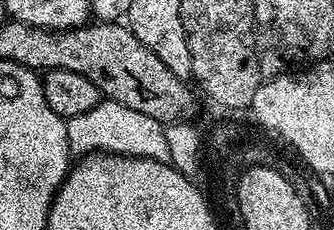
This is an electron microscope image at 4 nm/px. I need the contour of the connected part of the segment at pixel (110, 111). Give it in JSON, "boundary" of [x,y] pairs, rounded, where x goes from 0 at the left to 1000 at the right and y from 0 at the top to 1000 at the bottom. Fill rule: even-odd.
{"boundary":[[[323,430],[302,435],[272,483],[204,513],[201,622],[210,670],[263,674],[272,665],[359,665],[368,683],[437,683],[467,700],[503,704],[512,652],[500,643],[494,543],[452,517],[452,500],[425,500]]]}

